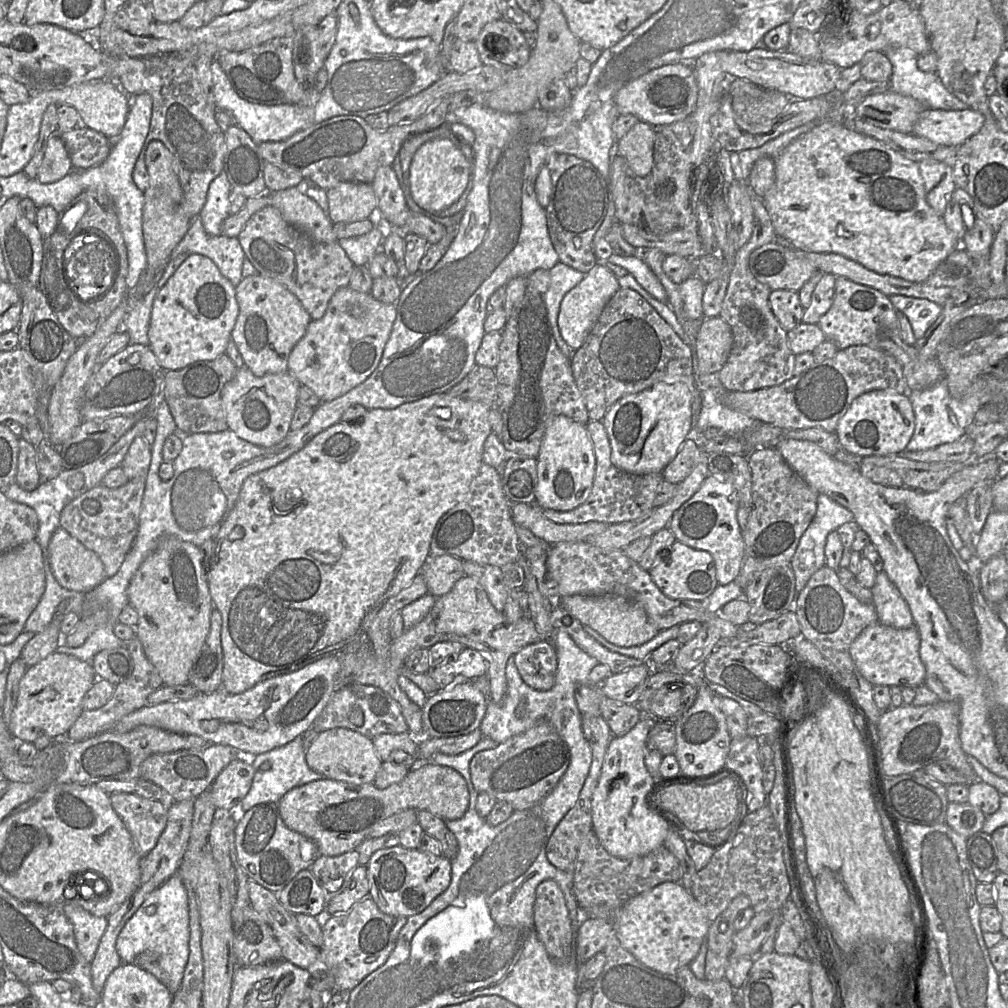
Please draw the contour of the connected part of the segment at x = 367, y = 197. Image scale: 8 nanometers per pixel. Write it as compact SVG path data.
M341 182L327 190L329 218L333 223L368 219L377 207L371 183Z

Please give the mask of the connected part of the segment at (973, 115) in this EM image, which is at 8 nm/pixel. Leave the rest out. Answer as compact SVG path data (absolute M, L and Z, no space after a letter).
M970 108L961 111L925 109L919 116L913 133L941 146L958 147L977 134L984 116Z

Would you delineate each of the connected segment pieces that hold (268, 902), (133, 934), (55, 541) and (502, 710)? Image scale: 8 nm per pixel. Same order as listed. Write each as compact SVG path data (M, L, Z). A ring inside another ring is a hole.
M248 880L248 893L251 907L270 925L281 947L282 957L296 966L308 969L320 957L320 949L314 946L301 932L296 914L289 912L279 901L278 894L264 888L253 880Z
M176 874L146 897L120 931L115 947L123 964L132 964L139 954L147 950L157 952L158 962L140 968L153 974L174 995L181 985L189 958L189 939L188 895L180 876Z
M62 527L52 535L48 553L54 577L71 592L91 592L106 579L99 556Z
M510 656L506 664L507 693L504 700L500 703L489 702L486 714L480 724L480 731L483 737L488 737L498 744L505 742L510 737L523 733L525 729L532 728L535 720L516 719L516 708L519 702L516 702L515 680L521 680L528 689L543 694L547 691L538 691L528 686L519 674L516 667L514 656Z

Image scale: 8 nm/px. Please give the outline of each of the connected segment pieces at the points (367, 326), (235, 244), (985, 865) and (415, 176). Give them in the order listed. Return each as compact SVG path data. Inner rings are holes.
M349 286L338 289L332 296L324 316L319 320L312 320L309 323L305 335L293 348L288 360L288 373L291 374L296 380L298 380L301 386L310 388L320 398L322 402L329 402L346 394L356 386L363 383L378 367L385 346L390 338L392 327L396 319L396 314L396 304L382 303L376 300L371 293L360 293L353 290Z
M199 216L191 220L187 233L172 251L171 259L181 254L201 254L210 258L234 287L243 279L245 253L238 238L208 234Z
M982 830L966 841L969 864L978 882L993 883L1000 873L997 861L997 846L990 834Z
M448 139L425 142L415 153L409 175L409 187L414 201L428 212L439 212L455 203L465 191L470 177L470 162Z

